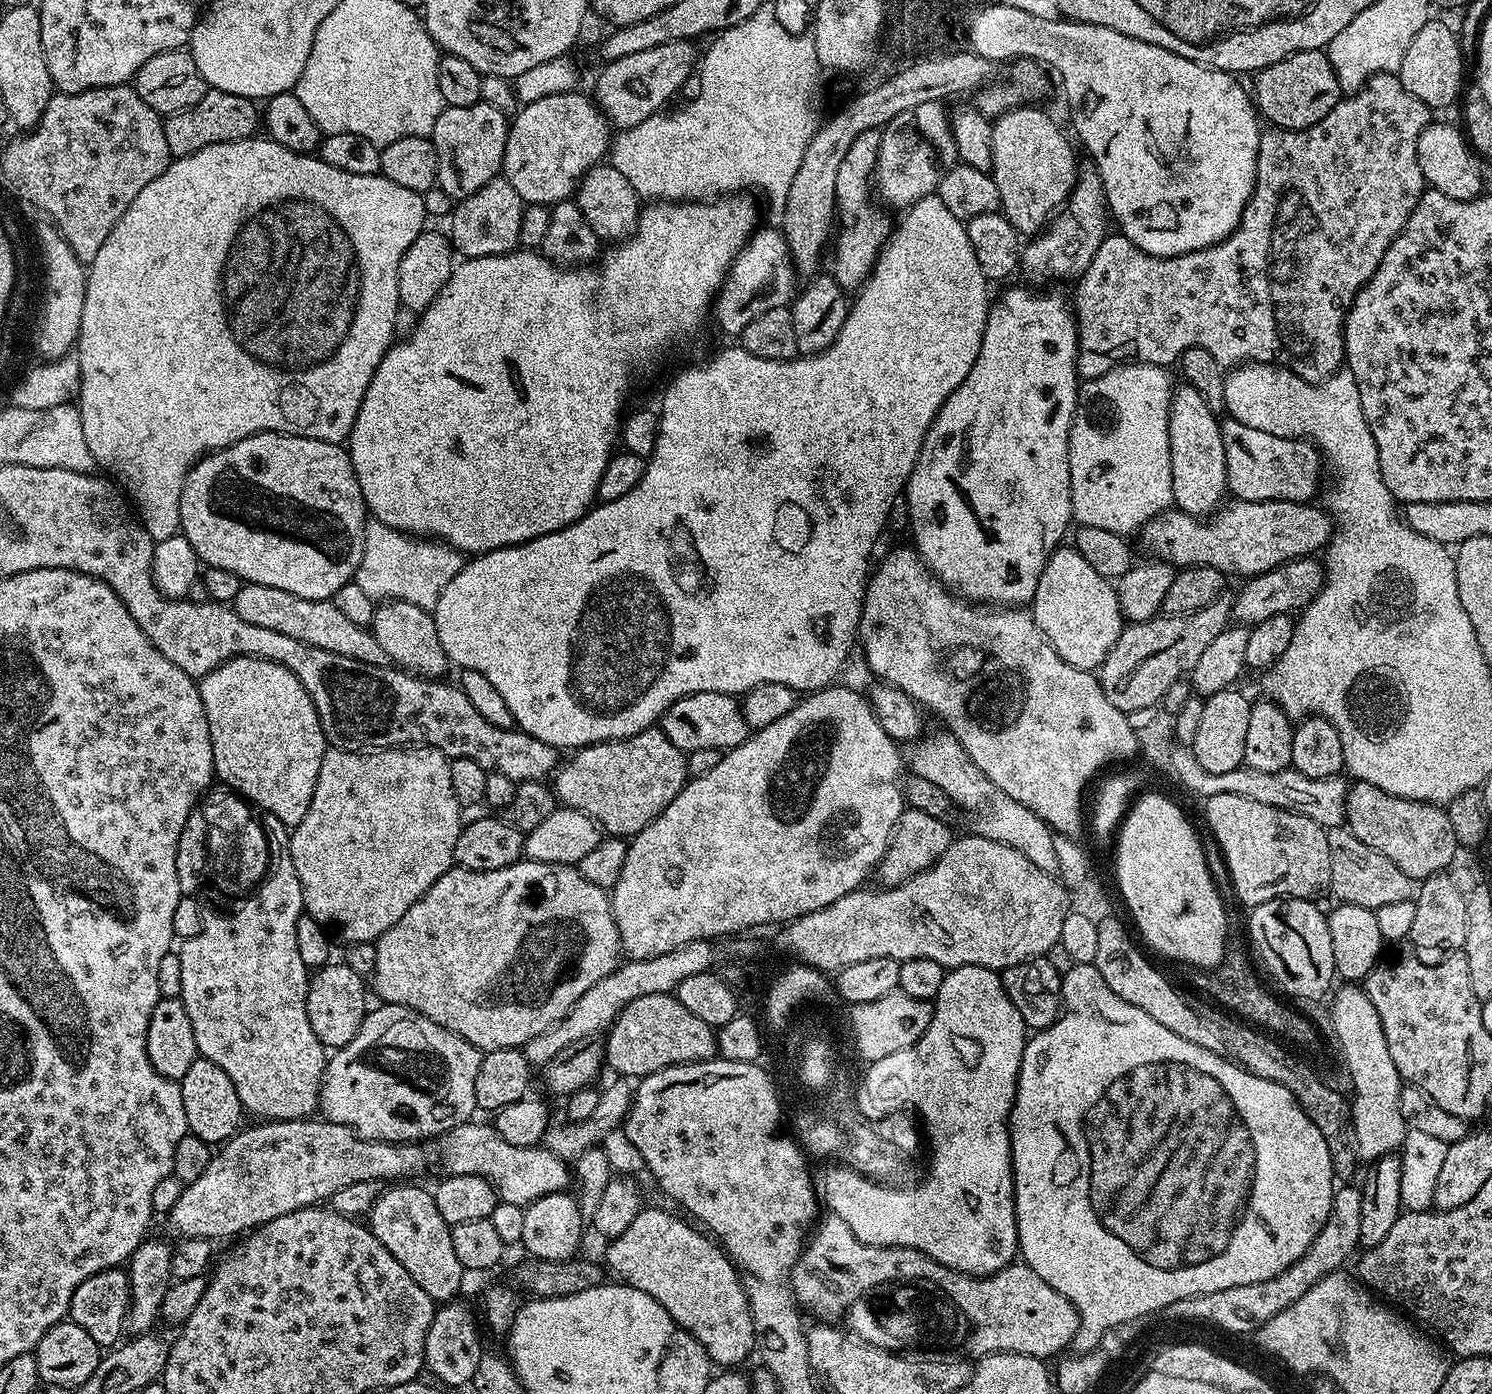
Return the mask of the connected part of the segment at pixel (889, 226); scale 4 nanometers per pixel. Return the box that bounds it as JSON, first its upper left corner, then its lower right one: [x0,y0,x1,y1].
[834,128,894,290]

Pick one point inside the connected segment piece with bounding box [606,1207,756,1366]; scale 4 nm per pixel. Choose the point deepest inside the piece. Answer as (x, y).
(694, 1280)

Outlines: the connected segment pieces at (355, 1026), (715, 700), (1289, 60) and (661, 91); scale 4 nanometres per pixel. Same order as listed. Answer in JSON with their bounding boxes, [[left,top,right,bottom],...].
[[306,962,370,1050],[662,692,750,754],[1254,50,1342,132],[594,40,698,129]]

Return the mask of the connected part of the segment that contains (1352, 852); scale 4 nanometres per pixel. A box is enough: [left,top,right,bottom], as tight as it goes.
[1327,826,1414,909]

